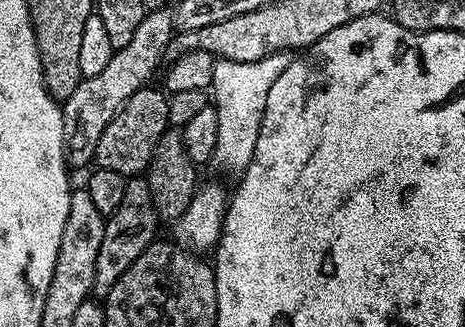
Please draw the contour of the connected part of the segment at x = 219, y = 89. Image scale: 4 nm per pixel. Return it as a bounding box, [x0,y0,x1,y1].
[211,53,291,175]

